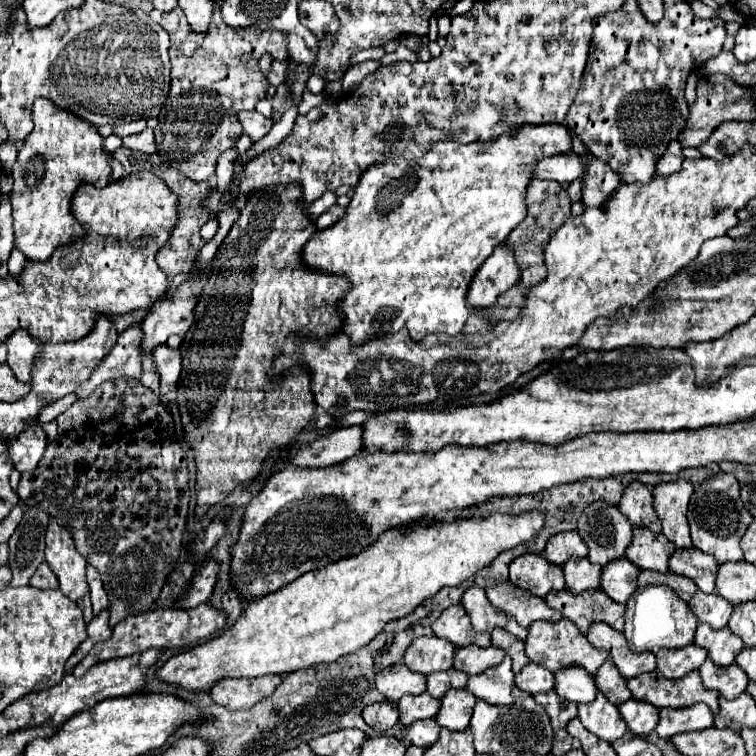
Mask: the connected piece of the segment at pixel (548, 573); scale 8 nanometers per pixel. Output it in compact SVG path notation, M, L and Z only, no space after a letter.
M521 555L509 565L509 579L517 587L545 597L549 591L565 589L563 571L559 565L551 565L541 555Z

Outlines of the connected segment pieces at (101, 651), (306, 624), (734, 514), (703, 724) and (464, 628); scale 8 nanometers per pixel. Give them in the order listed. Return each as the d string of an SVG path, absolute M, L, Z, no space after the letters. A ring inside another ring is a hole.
M207 603L197 605L195 609L167 607L167 609L153 609L153 611L147 611L147 613L131 615L131 617L123 619L121 623L117 623L113 627L111 639L101 641L99 645L95 645L91 649L91 653L87 653L87 657L81 659L81 663L71 673L75 673L75 677L81 677L95 663L103 663L103 661L117 659L117 657L127 657L127 655L133 655L133 653L143 653L143 651L147 651L151 647L161 647L161 649L193 647L201 639L209 637L213 631L221 629L223 625L225 625L225 613L213 609Z
M527 511L517 517L495 513L489 519L467 521L455 519L451 523L431 523L415 527L405 533L405 527L389 529L379 539L355 557L339 559L323 569L315 569L295 585L279 589L263 601L251 601L241 617L223 635L193 647L191 651L173 655L159 671L157 677L165 683L179 685L189 691L209 691L225 677L259 677L259 675L287 675L319 663L333 663L367 645L389 621L409 615L421 601L433 597L441 587L453 587L473 577L475 571L487 567L501 551L507 551L523 541L529 541L541 527L545 515L541 511Z
M717 473L713 477L707 477L691 495L687 521L691 527L693 547L701 549L703 553L713 555L717 559L717 563L743 559L739 541L741 541L747 525L753 521L753 517L749 515L749 511L743 507L741 499L739 499L739 483L733 475Z
M691 705L683 709L661 709L659 711L659 723L655 727L655 733L659 737L673 737L677 733L687 733L687 731L701 731L713 725L713 713L707 709L707 705Z
M451 605L447 607L439 619L433 623L433 633L441 639L447 639L455 647L467 647L471 643L479 647L489 647L491 645L491 635L489 633L477 633L471 627L471 621L461 605Z

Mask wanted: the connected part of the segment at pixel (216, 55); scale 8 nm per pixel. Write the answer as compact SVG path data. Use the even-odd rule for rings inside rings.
M179 7L173 9L171 13L163 13L161 27L171 37L171 47L169 47L171 91L169 91L169 97L163 103L161 113L157 117L159 119L159 125L155 127L157 155L161 157L161 161L165 165L179 169L183 175L191 177L193 181L207 181L215 173L219 155L225 149L235 147L235 143L241 135L241 125L239 125L239 121L235 121L235 113L243 111L243 109L253 111L257 101L265 99L265 95L267 95L269 81L259 71L259 57L263 53L271 53L279 61L288 59L287 36L285 32L273 28L261 30L257 27L240 27L237 29L225 27L225 23L221 21L219 9L213 11L213 21L211 21L211 27L205 35L191 31L185 13Z

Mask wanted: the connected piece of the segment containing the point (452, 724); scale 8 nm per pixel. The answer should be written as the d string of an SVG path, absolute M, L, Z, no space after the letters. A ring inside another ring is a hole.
M449 689L441 699L437 723L449 731L463 731L469 725L477 697L467 689Z

